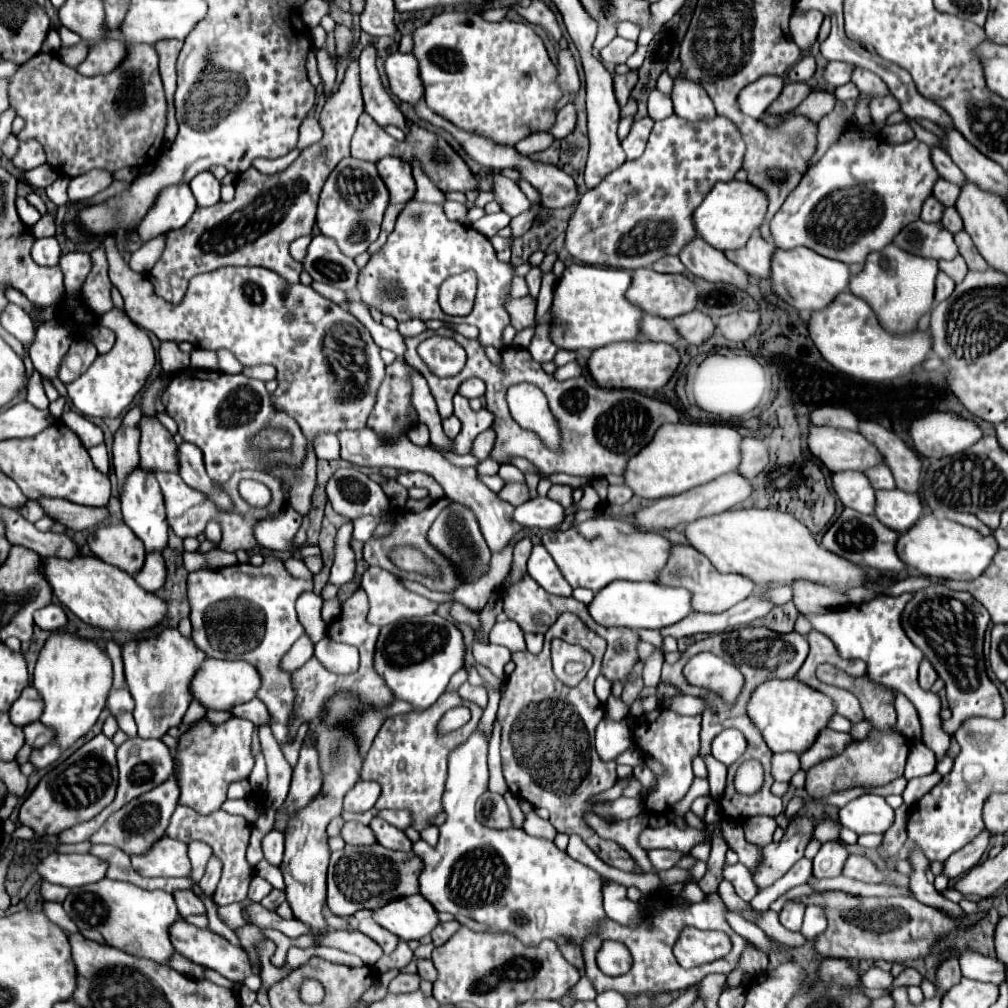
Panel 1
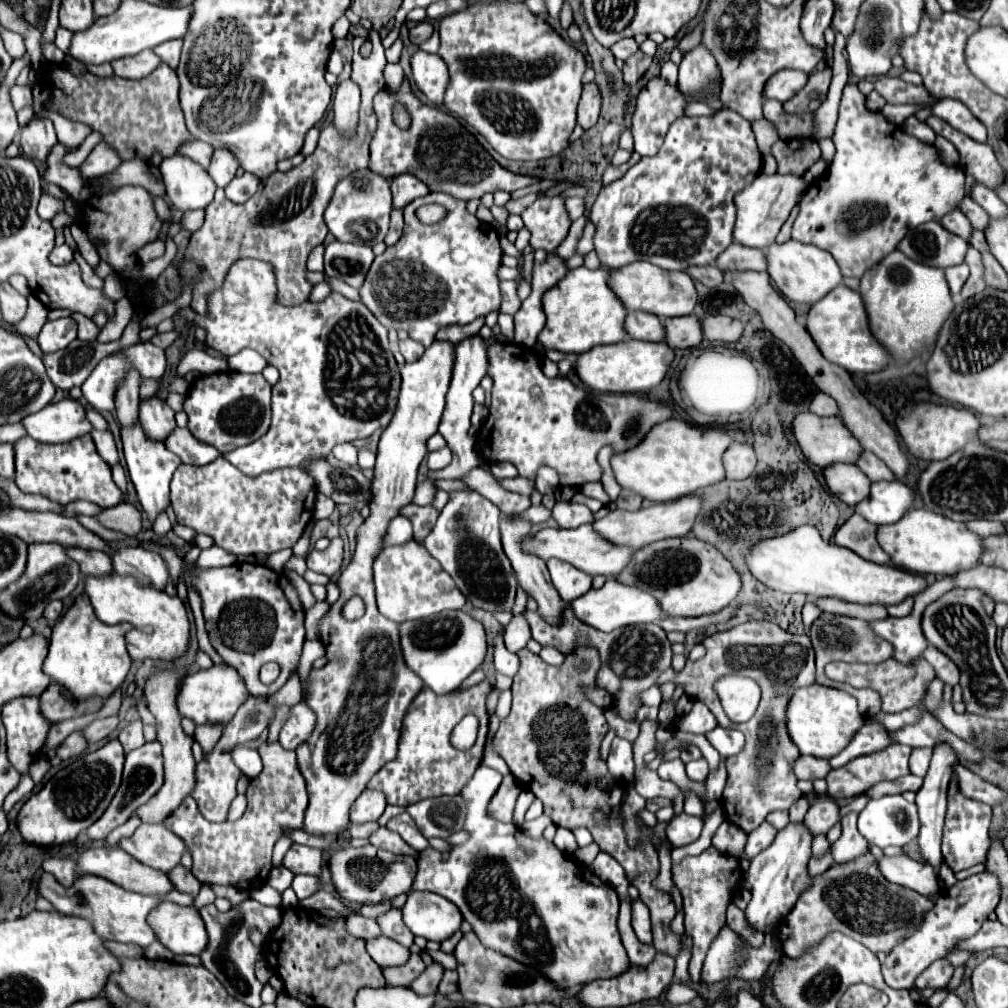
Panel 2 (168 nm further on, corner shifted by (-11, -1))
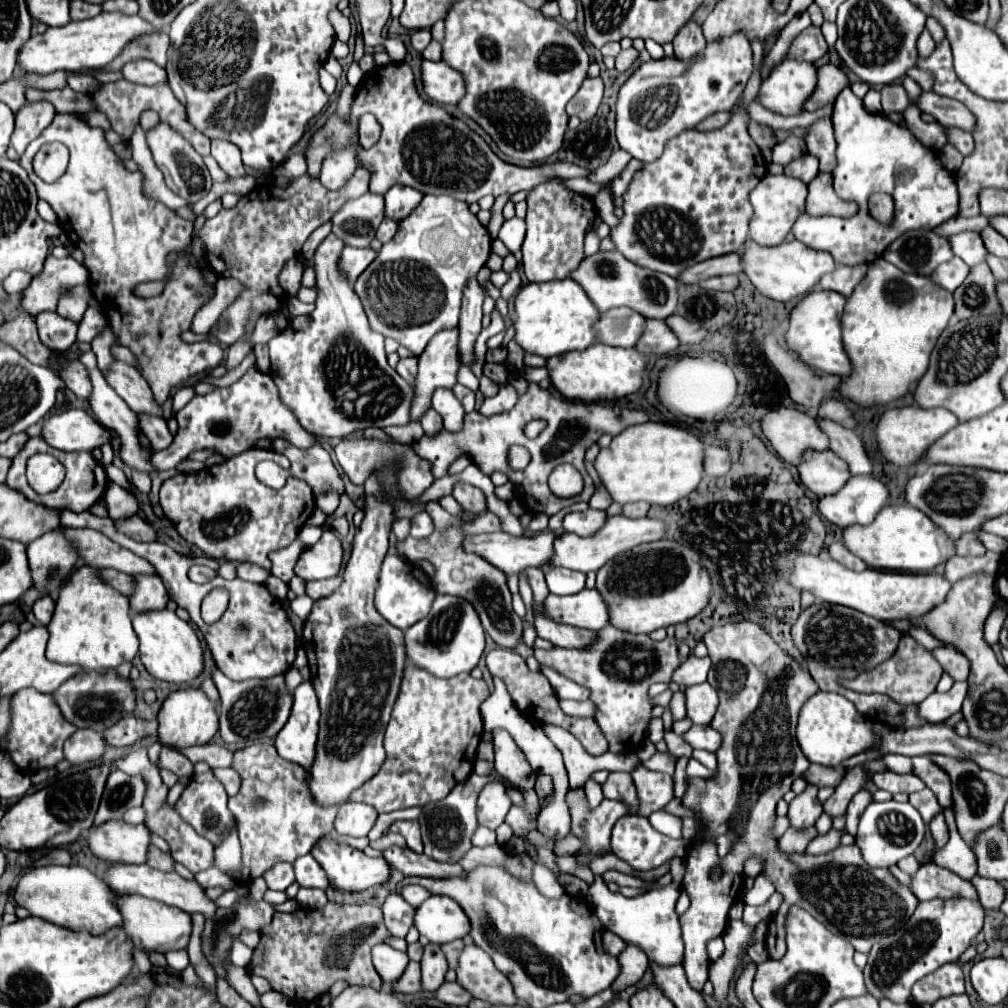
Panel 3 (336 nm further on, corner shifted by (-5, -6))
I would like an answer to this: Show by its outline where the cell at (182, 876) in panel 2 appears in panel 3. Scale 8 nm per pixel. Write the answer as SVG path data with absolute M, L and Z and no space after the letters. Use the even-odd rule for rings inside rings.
M152 847L150 853L148 853L148 865L158 869L158 871L164 871L164 873L172 873L174 871L174 859L170 853L162 853L158 847Z

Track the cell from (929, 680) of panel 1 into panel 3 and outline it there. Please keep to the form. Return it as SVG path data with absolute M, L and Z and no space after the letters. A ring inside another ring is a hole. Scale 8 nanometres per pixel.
M936 647L932 655L954 681L966 681L970 663L962 653L958 653L954 647Z

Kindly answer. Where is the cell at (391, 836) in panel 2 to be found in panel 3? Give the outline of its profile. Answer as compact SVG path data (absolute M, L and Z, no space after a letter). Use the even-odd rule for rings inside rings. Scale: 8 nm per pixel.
M390 847L384 853L384 859L398 869L404 875L416 875L416 877L452 877L460 875L462 867L458 863L442 863L434 861L426 855L418 855L406 847Z

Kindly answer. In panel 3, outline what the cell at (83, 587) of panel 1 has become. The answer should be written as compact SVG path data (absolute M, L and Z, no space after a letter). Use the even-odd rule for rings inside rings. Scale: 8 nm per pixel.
M162 609L162 611L138 613L132 617L132 625L140 639L138 655L152 677L168 683L188 683L200 675L204 665L200 639L190 627L190 623L182 621L174 611Z

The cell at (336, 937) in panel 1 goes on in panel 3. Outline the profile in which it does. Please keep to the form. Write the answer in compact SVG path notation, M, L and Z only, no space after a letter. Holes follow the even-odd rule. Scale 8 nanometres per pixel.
M374 945L372 949L372 963L382 977L384 983L394 983L400 973L408 965L408 955L404 951L396 951L390 945Z

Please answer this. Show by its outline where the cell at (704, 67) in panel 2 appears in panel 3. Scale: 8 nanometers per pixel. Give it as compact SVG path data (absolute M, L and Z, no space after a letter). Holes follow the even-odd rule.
M694 21L686 23L674 37L672 45L674 45L674 57L678 57L680 61L690 61L702 55L702 51L706 49L706 41L700 25L696 25Z

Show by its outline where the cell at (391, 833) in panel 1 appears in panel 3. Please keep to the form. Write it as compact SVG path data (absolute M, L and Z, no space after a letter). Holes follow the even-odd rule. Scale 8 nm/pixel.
M396 821L390 825L388 833L400 833L406 839L408 849L412 849L414 853L422 853L422 839L420 839L418 821Z

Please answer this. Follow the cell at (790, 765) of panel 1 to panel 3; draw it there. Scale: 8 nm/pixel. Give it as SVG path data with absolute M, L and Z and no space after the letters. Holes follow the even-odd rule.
M810 765L810 769L804 773L806 783L816 785L816 787L836 787L840 783L840 779L844 777L844 767L824 767L824 765Z

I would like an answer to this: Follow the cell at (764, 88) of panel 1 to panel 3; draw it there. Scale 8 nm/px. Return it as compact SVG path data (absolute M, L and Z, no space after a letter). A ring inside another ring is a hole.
M784 59L760 87L760 103L782 115L796 115L816 87L816 67Z

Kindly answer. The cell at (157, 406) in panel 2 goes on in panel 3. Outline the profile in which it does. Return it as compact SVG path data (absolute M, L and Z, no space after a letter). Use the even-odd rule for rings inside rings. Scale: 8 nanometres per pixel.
M116 361L110 369L106 381L112 385L112 389L126 401L126 405L136 415L152 415L152 417L164 417L162 407L154 401L150 385L144 381L142 373L122 361Z

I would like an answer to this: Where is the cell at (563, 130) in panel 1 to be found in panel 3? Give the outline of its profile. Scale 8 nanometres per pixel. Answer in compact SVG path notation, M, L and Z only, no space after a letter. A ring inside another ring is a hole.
M600 77L596 79L586 79L578 93L570 99L570 103L566 105L566 113L572 117L578 117L580 121L590 121L596 111L598 111L598 105L602 101L602 93L604 93L604 85L600 81Z

